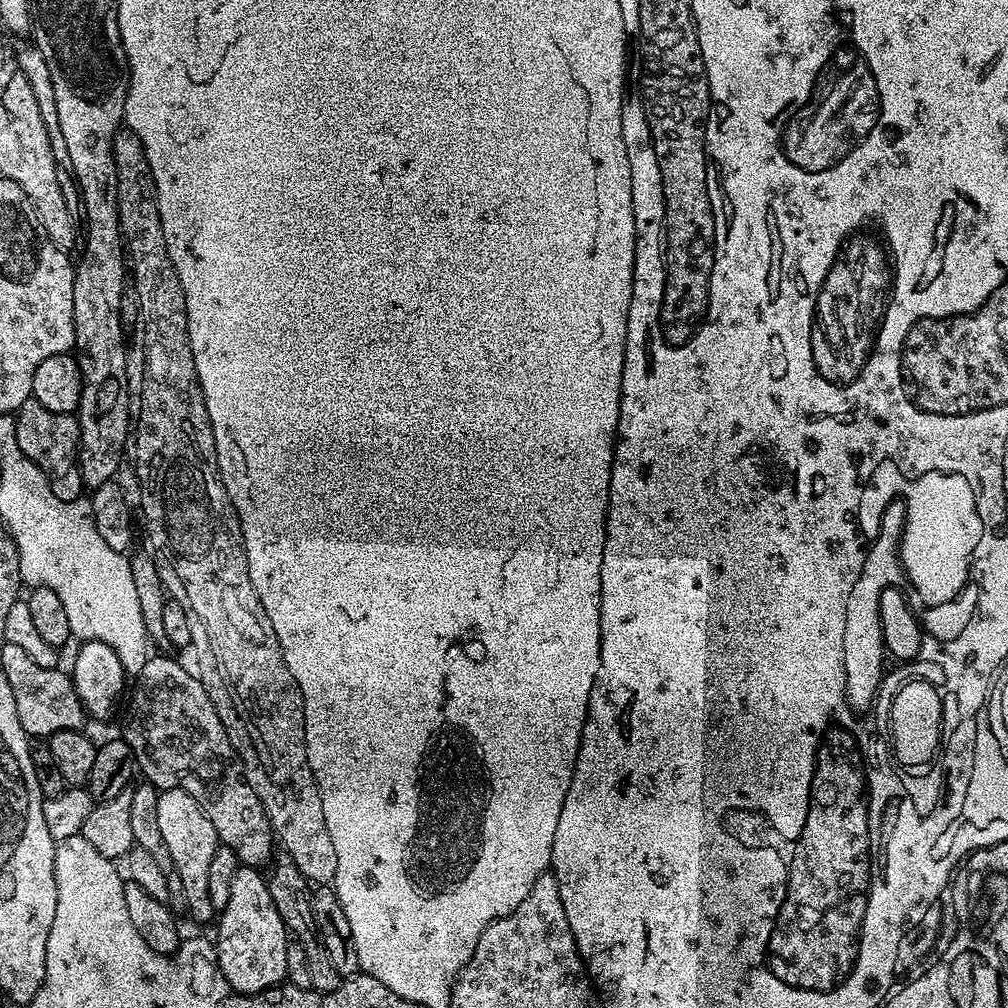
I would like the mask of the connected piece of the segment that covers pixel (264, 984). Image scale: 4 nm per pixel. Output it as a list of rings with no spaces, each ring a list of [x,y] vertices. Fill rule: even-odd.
[[[238,868],[230,882],[230,898],[218,912],[218,920],[219,918],[220,925],[216,928],[216,936],[214,935],[216,961],[233,993],[264,992],[267,988],[285,983],[289,929],[261,869]]]

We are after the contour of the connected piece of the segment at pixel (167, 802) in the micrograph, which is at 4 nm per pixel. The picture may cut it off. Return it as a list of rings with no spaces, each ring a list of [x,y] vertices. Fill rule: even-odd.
[[[166,788],[160,792],[158,826],[162,830],[162,842],[166,842],[166,850],[170,850],[174,862],[175,879],[180,879],[180,888],[188,899],[188,912],[198,923],[204,924],[214,916],[208,879],[210,862],[218,845],[214,826],[210,818],[206,818],[202,806],[198,806],[198,802],[194,802],[194,798],[181,788]]]

